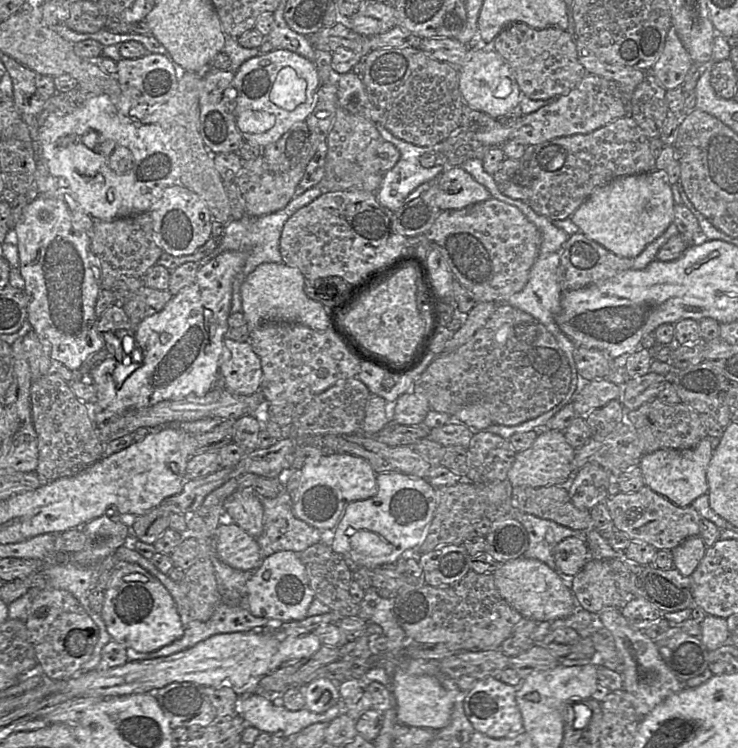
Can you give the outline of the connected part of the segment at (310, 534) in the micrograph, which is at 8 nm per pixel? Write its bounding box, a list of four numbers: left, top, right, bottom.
[256,486,333,559]

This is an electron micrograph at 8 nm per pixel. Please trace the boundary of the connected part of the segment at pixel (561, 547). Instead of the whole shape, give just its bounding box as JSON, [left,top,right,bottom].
[553,537,590,579]

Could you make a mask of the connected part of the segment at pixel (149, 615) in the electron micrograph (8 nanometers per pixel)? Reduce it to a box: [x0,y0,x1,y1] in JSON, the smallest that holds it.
[101,561,184,653]

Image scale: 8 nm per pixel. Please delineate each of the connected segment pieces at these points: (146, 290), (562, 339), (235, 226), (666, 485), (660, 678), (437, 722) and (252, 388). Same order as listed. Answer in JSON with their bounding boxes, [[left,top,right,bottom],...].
[[122,285,171,323],[459,158,583,440],[197,185,326,313],[639,437,716,507],[597,607,686,722],[392,670,453,730],[219,340,262,396]]

